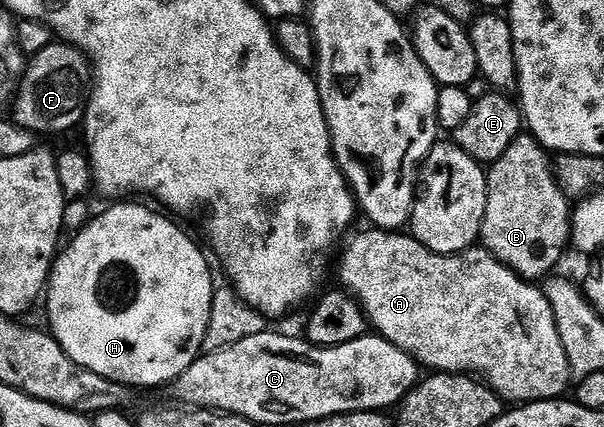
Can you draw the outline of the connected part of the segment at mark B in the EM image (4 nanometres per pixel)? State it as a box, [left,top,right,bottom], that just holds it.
[480,134,570,282]

